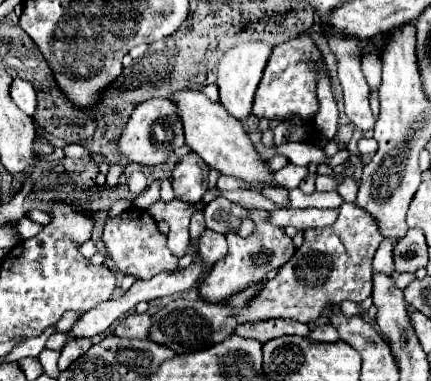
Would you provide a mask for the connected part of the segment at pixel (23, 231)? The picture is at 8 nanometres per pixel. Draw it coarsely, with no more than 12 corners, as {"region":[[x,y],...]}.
{"region":[[20,219],[18,233],[22,239],[30,239],[42,231],[42,225]]}

